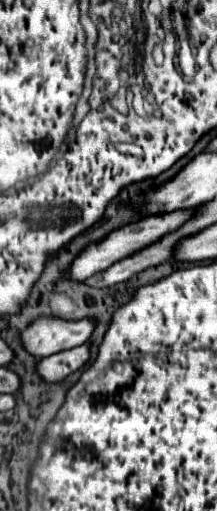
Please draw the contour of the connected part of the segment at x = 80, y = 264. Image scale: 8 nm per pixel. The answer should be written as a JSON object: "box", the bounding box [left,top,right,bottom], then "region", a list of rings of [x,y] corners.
{"box":[68,209,192,281],"region":[[[180,209],[180,213],[152,215],[138,223],[128,223],[126,227],[112,231],[102,243],[98,243],[98,245],[92,243],[92,245],[88,245],[88,249],[82,251],[82,255],[72,263],[68,277],[76,279],[76,281],[86,281],[88,277],[92,277],[92,273],[100,273],[100,271],[108,269],[108,265],[114,265],[116,261],[120,261],[122,257],[130,257],[132,253],[136,253],[136,249],[144,249],[144,245],[152,245],[152,241],[158,241],[160,237],[164,237],[164,233],[172,233],[172,229],[176,229],[176,225],[180,225],[180,221],[184,221],[184,217],[188,217],[188,213],[192,213],[192,209]]]}

